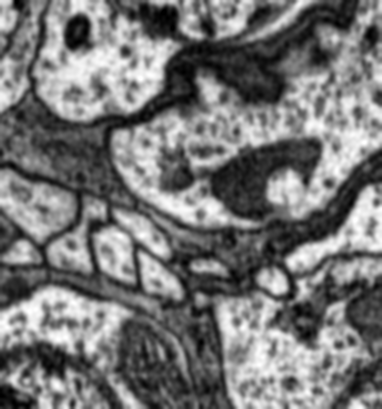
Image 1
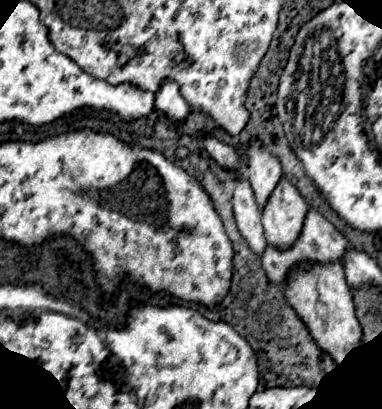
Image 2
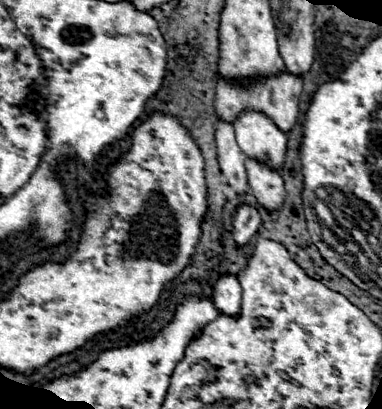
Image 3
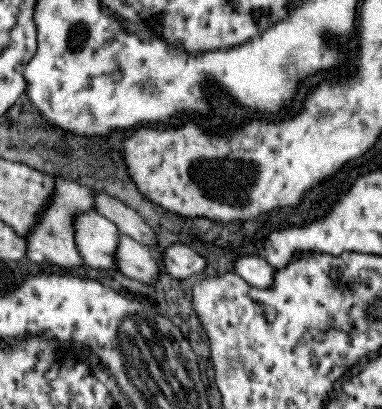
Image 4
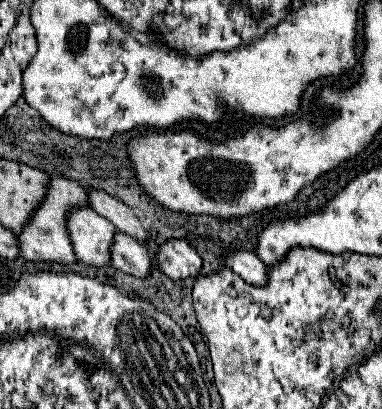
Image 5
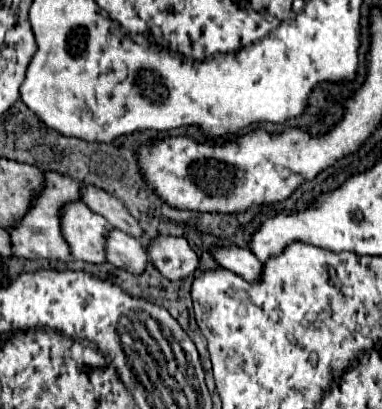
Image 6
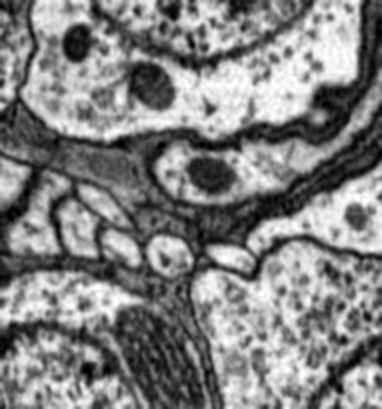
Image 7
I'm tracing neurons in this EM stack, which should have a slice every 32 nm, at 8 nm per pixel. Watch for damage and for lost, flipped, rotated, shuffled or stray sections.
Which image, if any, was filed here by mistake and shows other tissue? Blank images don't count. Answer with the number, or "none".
none

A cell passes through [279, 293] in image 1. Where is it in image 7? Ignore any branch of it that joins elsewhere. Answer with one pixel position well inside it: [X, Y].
[231, 255]

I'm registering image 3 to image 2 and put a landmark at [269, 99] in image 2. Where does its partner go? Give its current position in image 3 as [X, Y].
[313, 252]

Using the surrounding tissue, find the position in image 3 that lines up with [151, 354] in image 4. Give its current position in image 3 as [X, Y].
[343, 224]

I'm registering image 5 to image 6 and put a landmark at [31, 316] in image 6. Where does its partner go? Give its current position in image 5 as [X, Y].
[31, 316]

